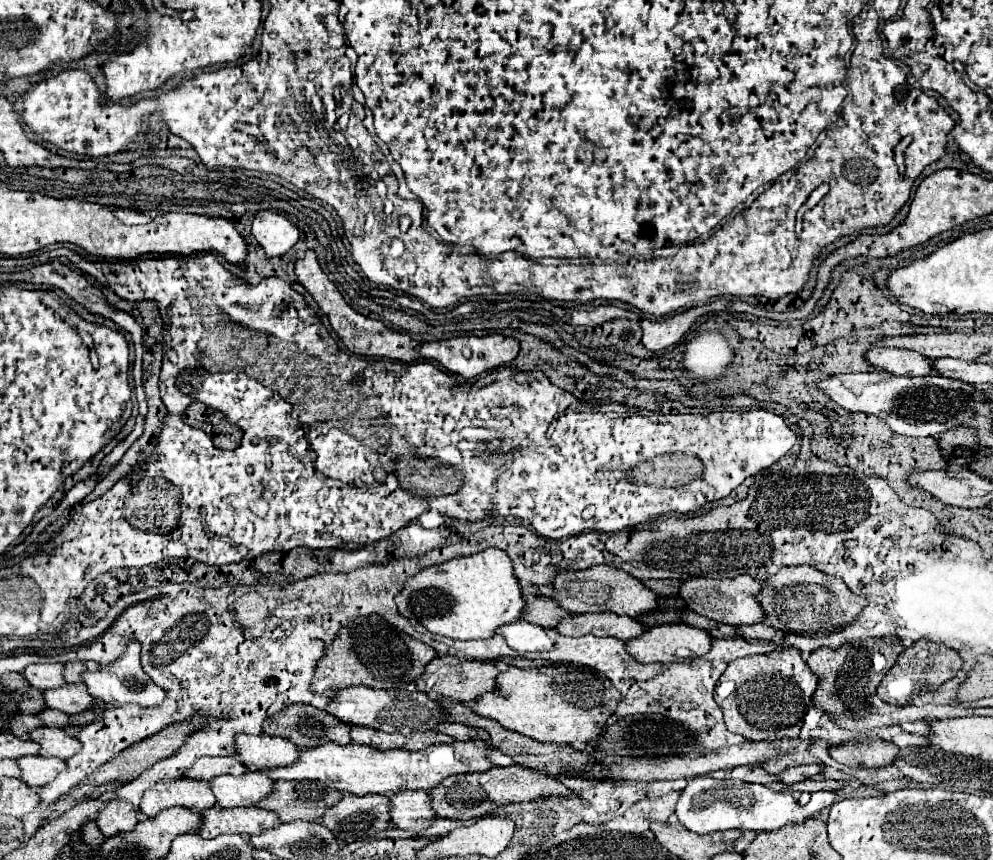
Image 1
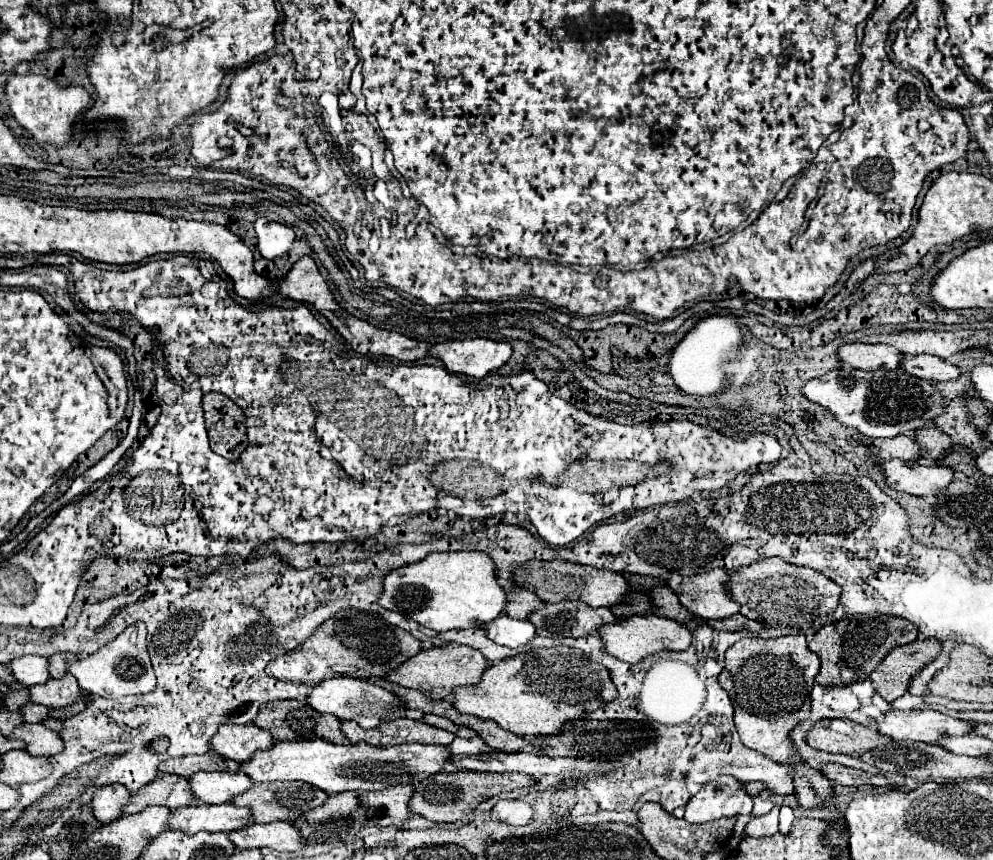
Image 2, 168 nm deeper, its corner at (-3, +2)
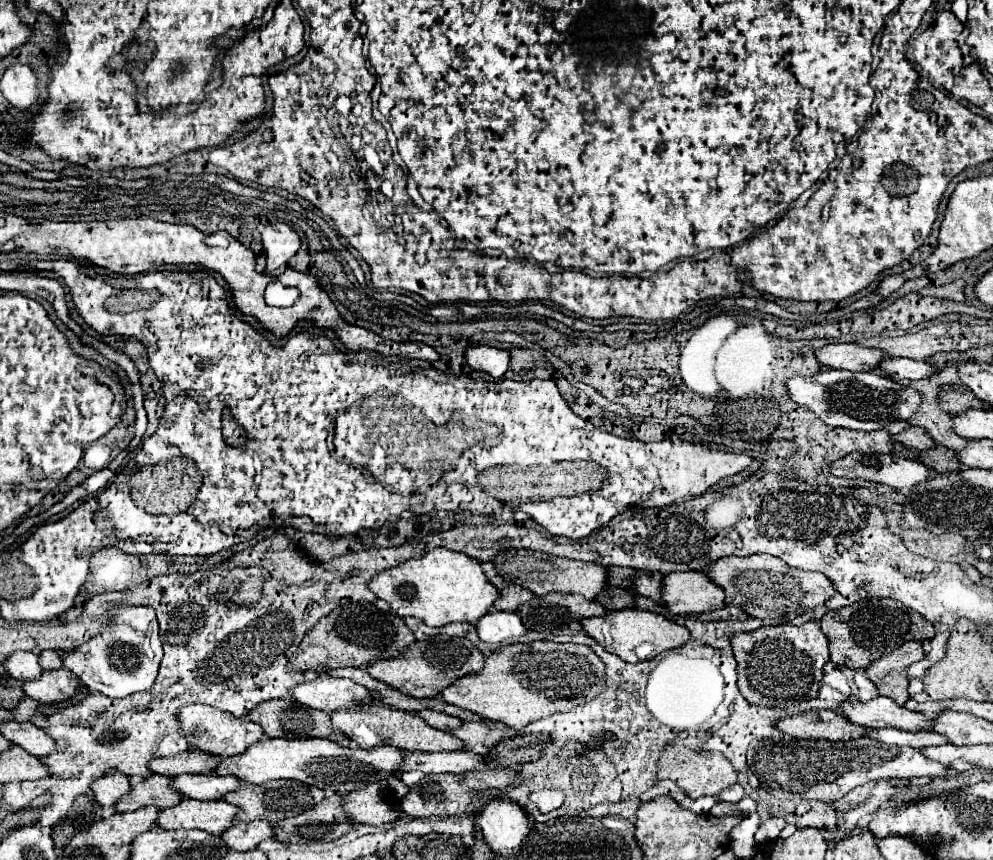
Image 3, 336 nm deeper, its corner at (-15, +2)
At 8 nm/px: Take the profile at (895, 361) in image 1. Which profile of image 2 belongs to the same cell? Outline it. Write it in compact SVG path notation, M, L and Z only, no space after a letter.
M844 344L836 350L842 366L858 370L896 370L900 352L888 344Z

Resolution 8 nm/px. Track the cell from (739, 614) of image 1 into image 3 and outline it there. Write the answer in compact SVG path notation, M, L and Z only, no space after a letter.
M670 572L664 576L662 598L672 614L702 614L724 608L724 590L704 572Z

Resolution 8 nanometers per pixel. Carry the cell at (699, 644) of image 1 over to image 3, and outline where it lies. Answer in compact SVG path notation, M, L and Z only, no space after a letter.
M618 610L608 612L606 616L594 616L584 620L584 630L608 652L620 656L626 662L642 662L652 660L664 650L680 648L690 640L690 632L686 626L680 626L656 612L642 612L642 610Z

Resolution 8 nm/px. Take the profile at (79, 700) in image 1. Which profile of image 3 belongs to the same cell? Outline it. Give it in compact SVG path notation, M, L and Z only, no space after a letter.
M44 670L44 674L38 680L24 682L26 696L42 702L42 704L54 704L70 700L80 686L78 676L74 676L70 670Z

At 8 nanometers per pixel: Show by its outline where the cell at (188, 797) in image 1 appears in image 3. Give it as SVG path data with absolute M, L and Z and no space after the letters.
M152 774L148 780L142 780L132 788L126 798L116 802L118 812L134 812L144 806L158 806L158 808L172 808L182 802L182 794L172 786L172 778Z

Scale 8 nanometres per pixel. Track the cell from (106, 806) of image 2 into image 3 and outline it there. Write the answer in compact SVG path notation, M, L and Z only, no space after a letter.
M110 772L102 778L98 778L94 784L92 784L92 792L94 792L94 798L98 800L100 806L104 808L114 808L116 802L130 794L132 786L128 782L128 778L120 772Z

